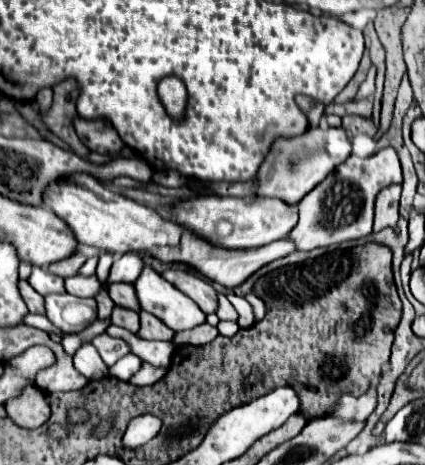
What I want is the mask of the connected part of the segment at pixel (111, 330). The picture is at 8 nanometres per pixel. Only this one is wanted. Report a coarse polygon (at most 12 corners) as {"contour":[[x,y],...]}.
{"contour":[[113,324],[106,332],[127,341],[155,367],[171,361],[173,341],[147,341]]}

